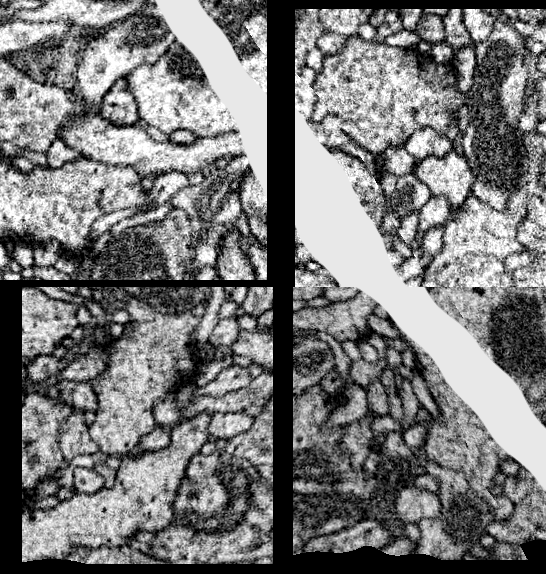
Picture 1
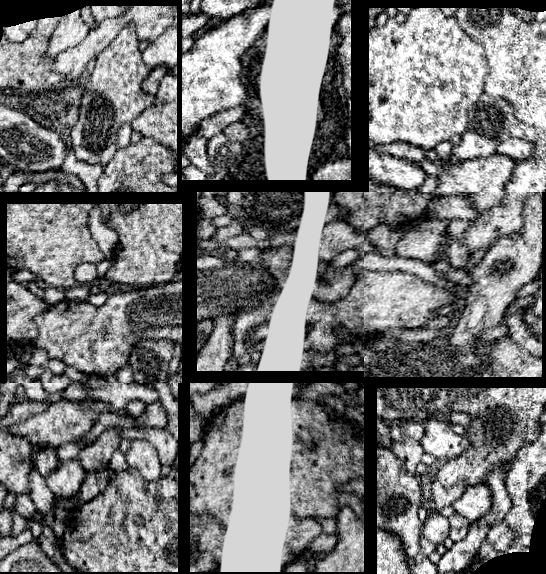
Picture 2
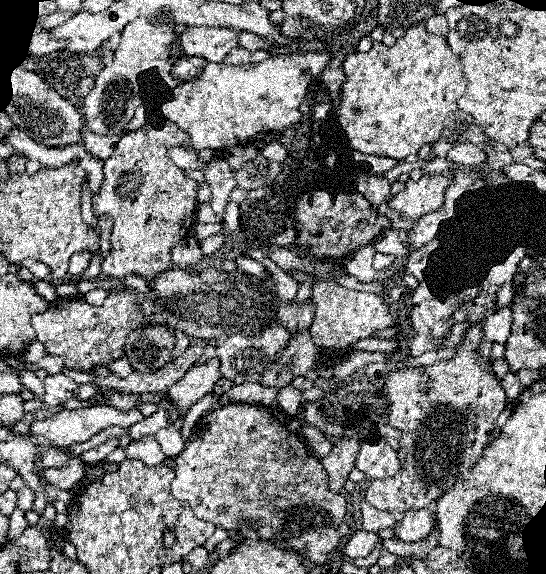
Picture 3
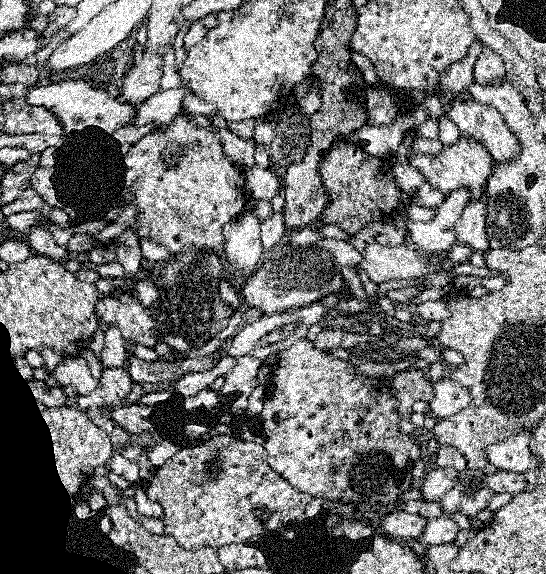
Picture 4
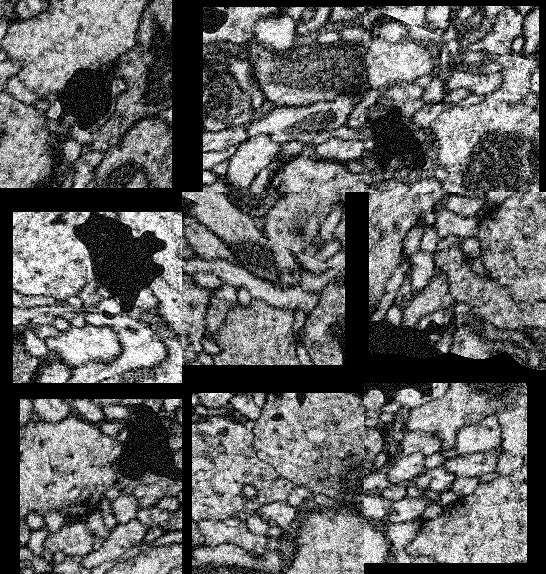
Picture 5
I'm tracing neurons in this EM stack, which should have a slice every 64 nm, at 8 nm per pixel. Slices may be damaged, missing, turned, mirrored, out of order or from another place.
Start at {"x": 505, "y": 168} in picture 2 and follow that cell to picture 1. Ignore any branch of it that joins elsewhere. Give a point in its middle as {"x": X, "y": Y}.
{"x": 454, "y": 177}

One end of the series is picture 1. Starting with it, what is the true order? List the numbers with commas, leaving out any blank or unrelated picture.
1, 4, 5, 3, 2

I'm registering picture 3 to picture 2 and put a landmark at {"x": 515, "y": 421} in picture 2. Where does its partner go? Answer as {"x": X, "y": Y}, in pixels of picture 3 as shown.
{"x": 454, "y": 440}

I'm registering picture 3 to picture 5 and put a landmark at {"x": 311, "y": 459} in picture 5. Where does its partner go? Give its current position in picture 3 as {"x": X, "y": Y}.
{"x": 231, "y": 499}

